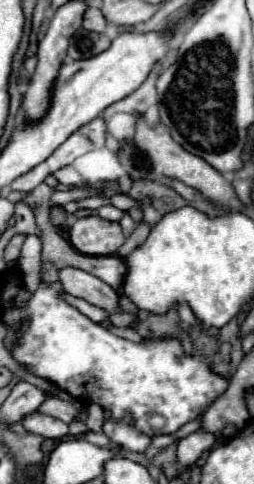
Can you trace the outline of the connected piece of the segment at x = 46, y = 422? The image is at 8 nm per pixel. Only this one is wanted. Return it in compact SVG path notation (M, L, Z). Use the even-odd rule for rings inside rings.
M28 414L24 420L22 420L22 426L32 432L32 434L38 434L38 436L44 436L44 438L62 438L62 436L68 436L68 424L58 420L58 418L52 418L52 416L46 416L46 414Z

